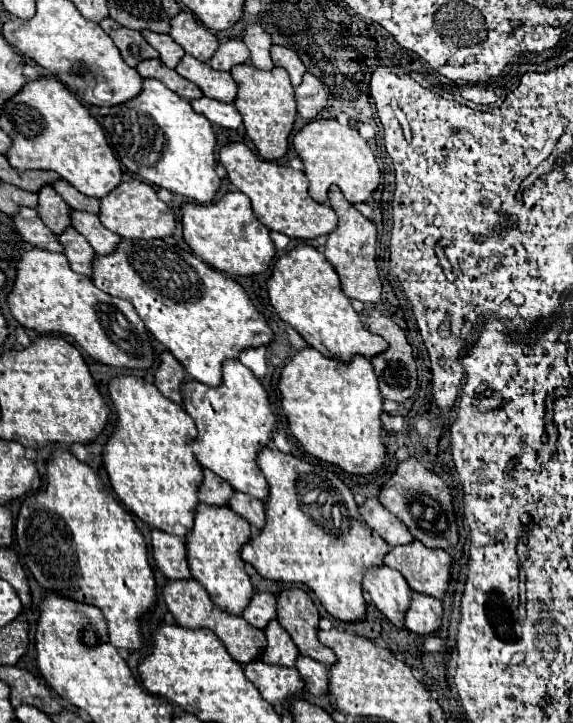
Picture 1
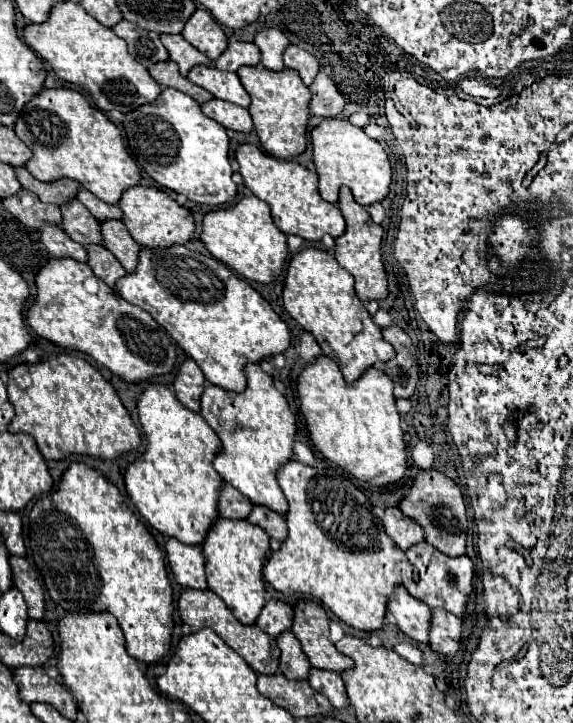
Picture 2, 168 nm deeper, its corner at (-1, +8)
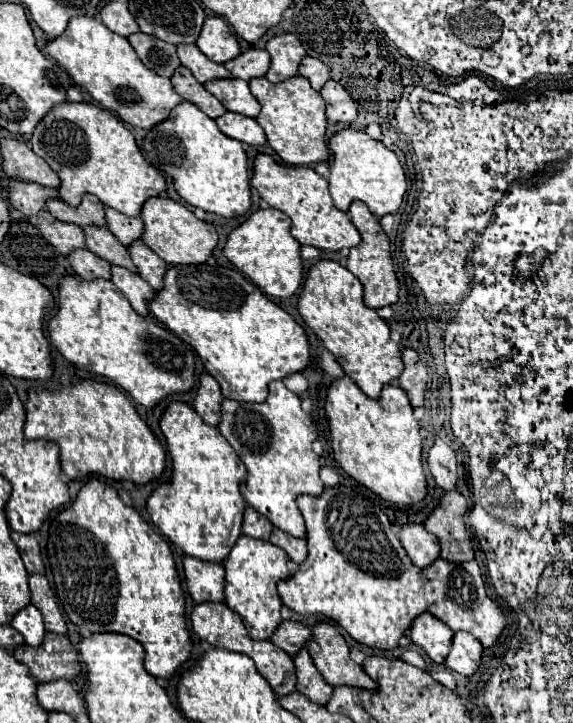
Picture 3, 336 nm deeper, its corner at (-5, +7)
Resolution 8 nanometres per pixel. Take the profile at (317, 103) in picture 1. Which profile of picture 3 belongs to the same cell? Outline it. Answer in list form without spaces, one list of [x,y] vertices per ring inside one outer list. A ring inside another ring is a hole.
[[[329,80],[325,84],[325,88],[321,90],[321,96],[327,102],[327,120],[331,124],[337,124],[337,122],[349,124],[349,122],[353,122],[357,118],[359,112],[357,112],[355,100],[335,80]]]

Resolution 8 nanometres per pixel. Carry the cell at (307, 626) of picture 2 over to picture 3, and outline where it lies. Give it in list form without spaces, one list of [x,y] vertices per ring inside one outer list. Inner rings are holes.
[[[327,622],[315,624],[313,640],[309,642],[307,650],[327,684],[377,690],[377,682],[373,682],[365,670],[351,660],[349,646],[337,626],[331,626]]]

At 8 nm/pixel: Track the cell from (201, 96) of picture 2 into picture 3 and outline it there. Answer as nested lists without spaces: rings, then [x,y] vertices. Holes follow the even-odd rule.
[[[181,66],[181,68],[173,74],[171,82],[173,82],[173,88],[177,90],[177,94],[181,94],[187,102],[195,104],[195,106],[197,106],[199,110],[203,110],[209,118],[217,120],[221,114],[227,112],[225,106],[223,106],[213,94],[209,94],[209,92],[205,90],[205,86],[199,84],[185,66]]]

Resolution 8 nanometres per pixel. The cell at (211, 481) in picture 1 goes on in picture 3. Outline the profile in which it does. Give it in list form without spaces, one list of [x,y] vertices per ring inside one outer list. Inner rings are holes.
[[[249,506],[243,516],[243,534],[257,540],[269,540],[271,532],[273,532],[273,524],[263,514],[259,514]]]

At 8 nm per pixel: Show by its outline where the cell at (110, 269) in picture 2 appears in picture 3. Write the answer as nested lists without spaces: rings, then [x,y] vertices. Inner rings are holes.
[[[113,266],[111,270],[113,270],[111,282],[129,298],[129,302],[137,310],[137,314],[149,316],[151,312],[149,312],[147,304],[149,304],[149,298],[153,298],[155,290],[141,276],[137,276],[121,266]]]

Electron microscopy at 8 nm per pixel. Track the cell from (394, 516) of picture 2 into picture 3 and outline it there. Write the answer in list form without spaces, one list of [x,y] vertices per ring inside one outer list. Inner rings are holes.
[[[407,524],[401,528],[401,536],[399,536],[403,548],[407,550],[409,558],[413,560],[415,566],[431,566],[437,556],[439,556],[439,542],[437,536],[429,534],[423,526],[419,524]]]

